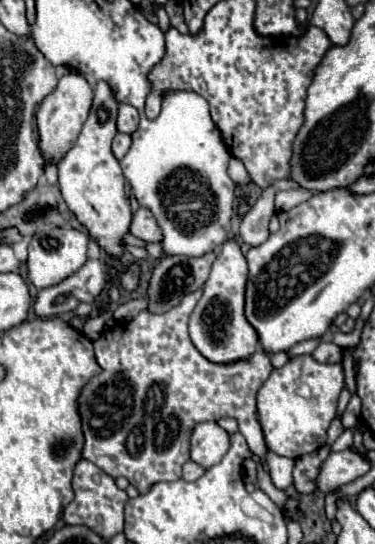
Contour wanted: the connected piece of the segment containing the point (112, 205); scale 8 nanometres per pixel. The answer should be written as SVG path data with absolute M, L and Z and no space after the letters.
M106 81L96 83L94 103L78 135L78 141L58 163L58 187L62 191L62 197L66 199L66 205L76 215L76 219L86 227L90 239L94 239L112 259L122 257L124 235L130 233L130 223L132 223L132 209L124 193L126 177L122 175L118 159L114 157L110 147L116 135L118 105L120 103L112 87Z

